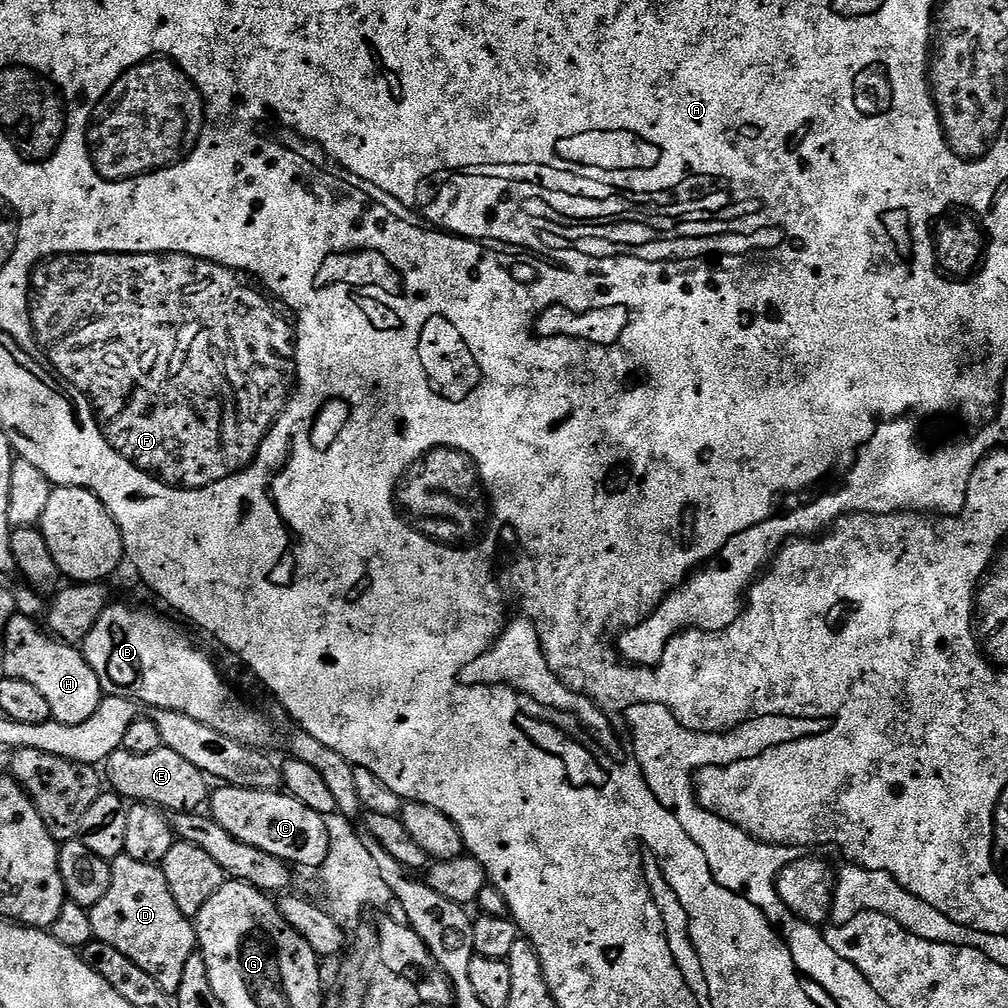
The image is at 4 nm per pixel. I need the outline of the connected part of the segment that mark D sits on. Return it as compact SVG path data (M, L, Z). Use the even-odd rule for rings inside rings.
M122 855L111 861L111 866L110 890L90 910L93 937L114 946L114 950L122 950L162 990L175 994L178 986L182 986L186 962L198 951L196 925L178 910L178 902L174 902L174 894L170 894L170 886L166 886L166 878L157 865Z

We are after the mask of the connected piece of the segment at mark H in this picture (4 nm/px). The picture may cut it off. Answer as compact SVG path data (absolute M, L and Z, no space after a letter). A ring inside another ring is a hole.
M19 614L10 618L6 630L2 633L3 675L30 682L30 686L36 687L46 697L52 719L66 726L78 726L78 722L86 722L86 718L90 718L94 710L98 710L100 701L105 697L98 682L98 674L94 674L79 647L65 644L36 624L38 623L35 619Z

